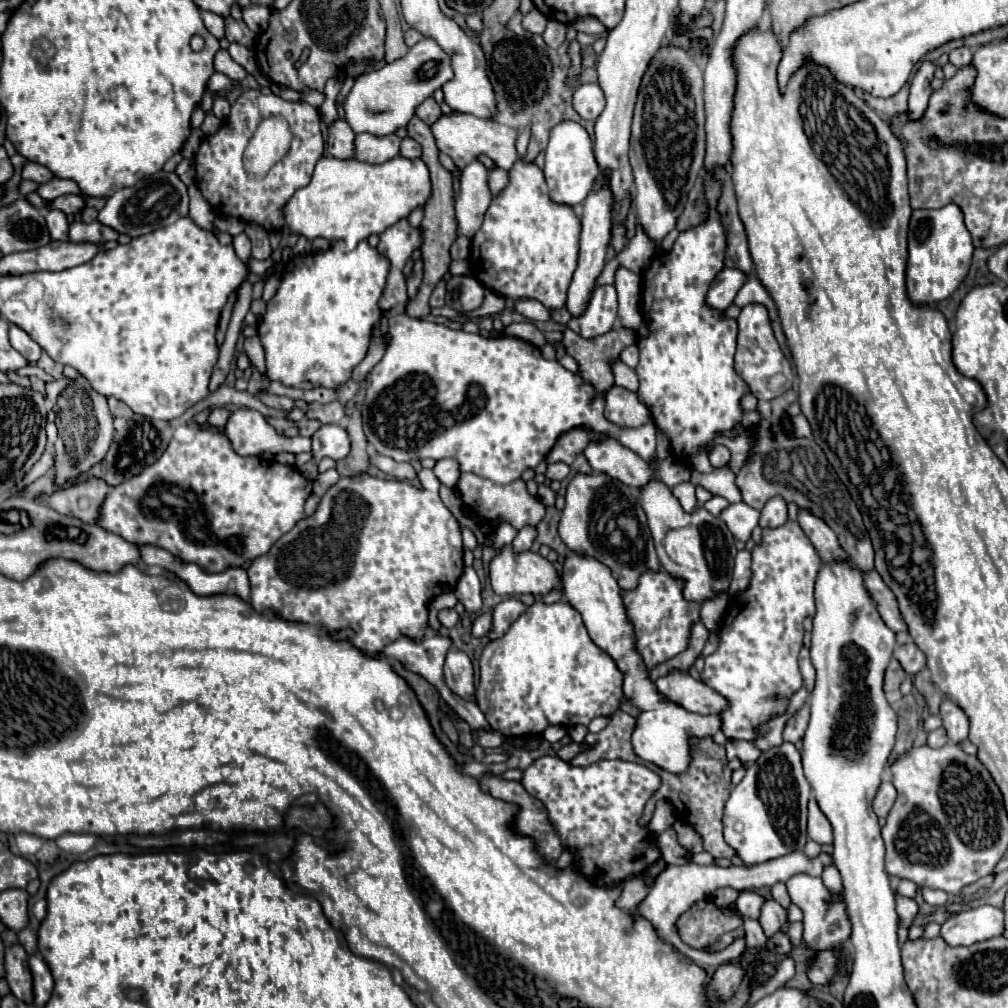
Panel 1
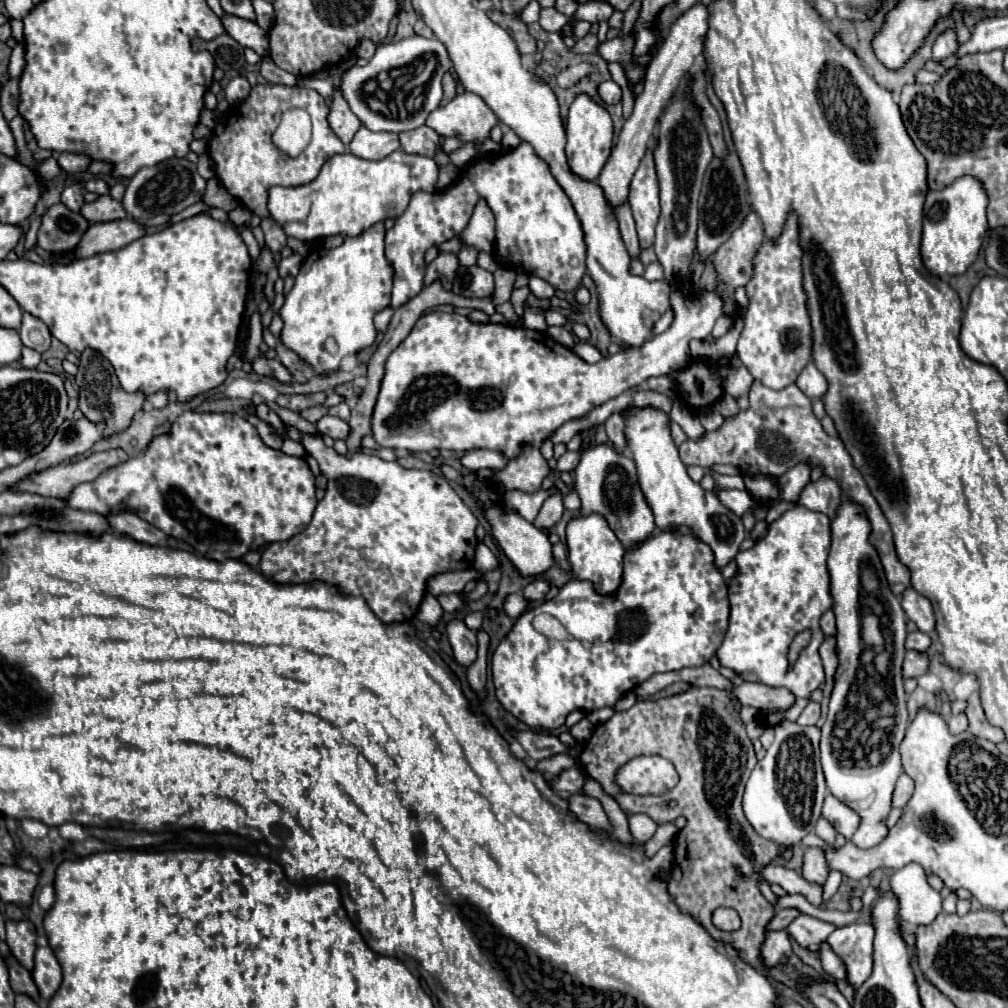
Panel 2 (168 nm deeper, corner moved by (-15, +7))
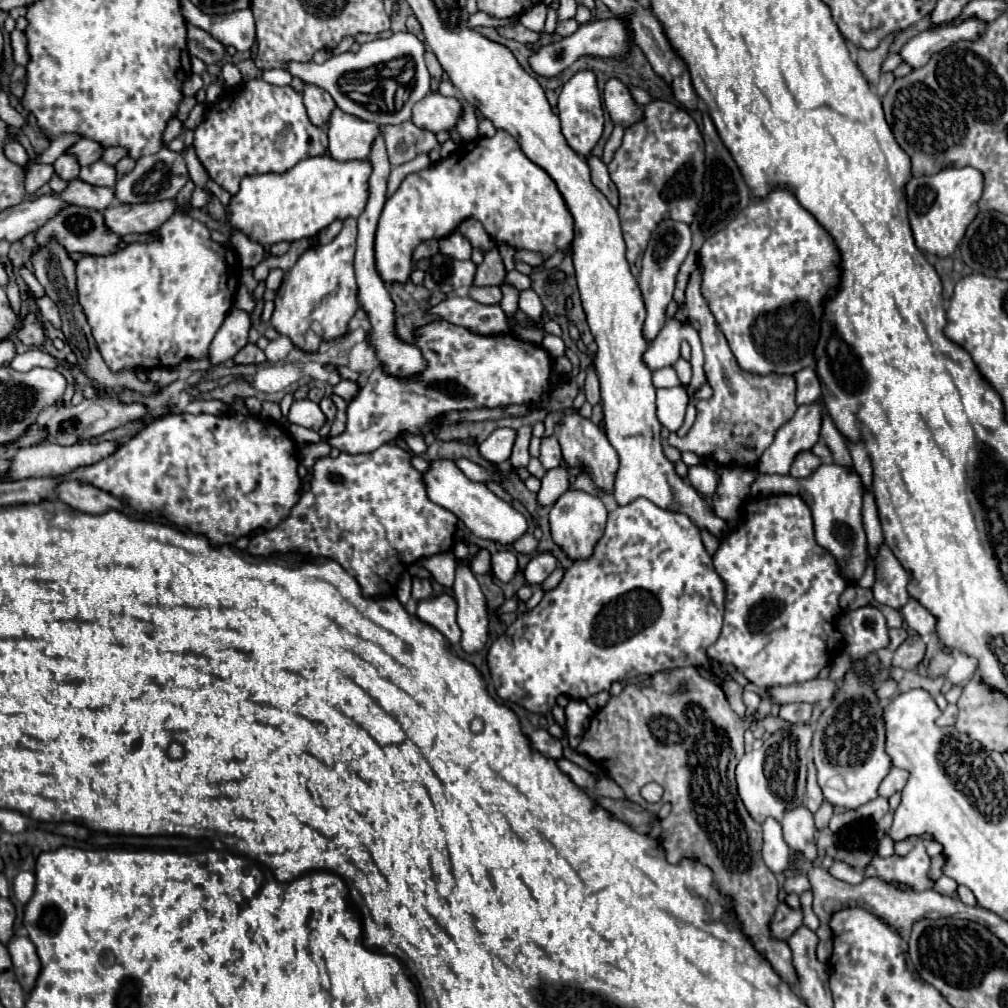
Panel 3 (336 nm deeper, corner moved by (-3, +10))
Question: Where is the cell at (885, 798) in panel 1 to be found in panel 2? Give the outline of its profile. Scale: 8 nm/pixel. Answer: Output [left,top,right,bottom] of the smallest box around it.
[892,773,914,809]

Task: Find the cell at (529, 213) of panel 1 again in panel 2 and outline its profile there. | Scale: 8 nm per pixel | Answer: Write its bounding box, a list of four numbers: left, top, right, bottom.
[385,143,586,309]

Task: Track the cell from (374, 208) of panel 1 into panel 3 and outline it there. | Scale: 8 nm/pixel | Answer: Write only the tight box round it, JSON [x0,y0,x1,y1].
[226,156,372,244]

